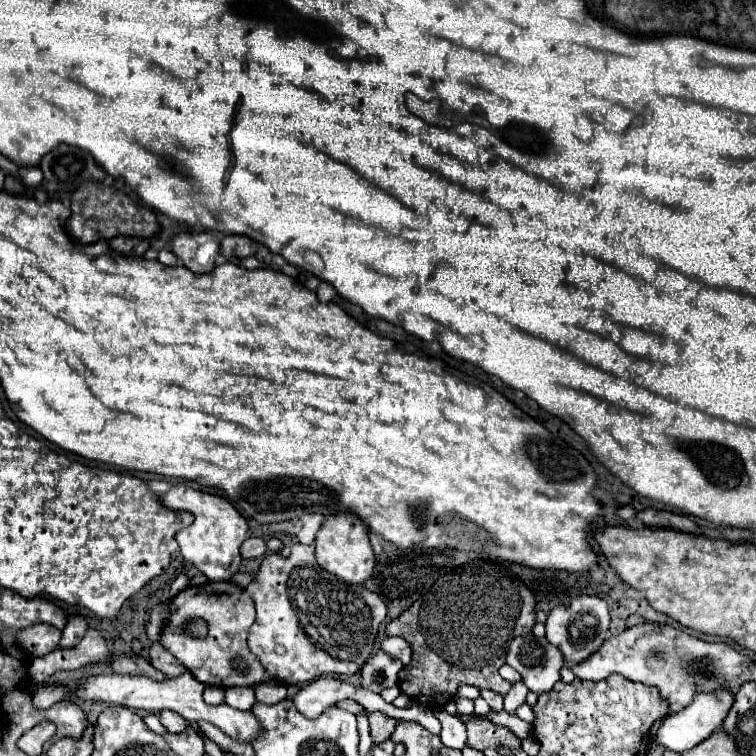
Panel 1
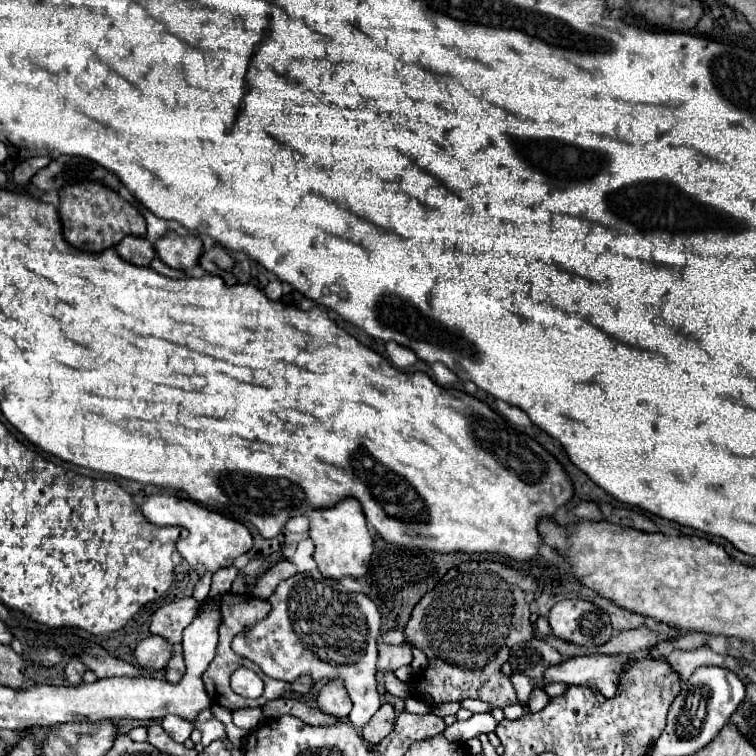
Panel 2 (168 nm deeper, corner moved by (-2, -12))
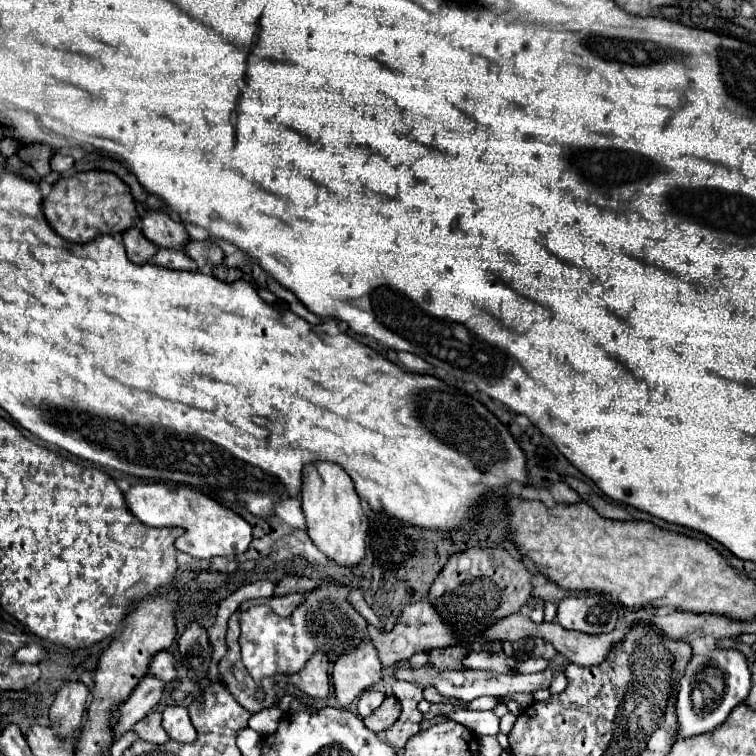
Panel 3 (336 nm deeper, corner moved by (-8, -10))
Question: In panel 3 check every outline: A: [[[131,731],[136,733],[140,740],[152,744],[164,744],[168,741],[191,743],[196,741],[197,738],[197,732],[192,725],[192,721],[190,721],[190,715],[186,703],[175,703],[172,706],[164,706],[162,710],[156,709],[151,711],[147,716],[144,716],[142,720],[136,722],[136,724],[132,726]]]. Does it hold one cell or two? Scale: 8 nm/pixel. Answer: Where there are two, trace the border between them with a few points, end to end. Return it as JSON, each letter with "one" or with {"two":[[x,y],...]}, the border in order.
{"A":{"two":[[161,710],[161,726],[168,735],[169,740]]}}

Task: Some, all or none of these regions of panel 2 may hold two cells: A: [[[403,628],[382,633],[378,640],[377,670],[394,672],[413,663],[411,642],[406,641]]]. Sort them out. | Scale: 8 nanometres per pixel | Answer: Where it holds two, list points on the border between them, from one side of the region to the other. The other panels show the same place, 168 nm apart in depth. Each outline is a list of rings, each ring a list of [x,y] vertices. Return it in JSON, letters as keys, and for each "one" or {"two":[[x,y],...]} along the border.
{"A":{"two":[[380,640],[390,645],[397,645],[406,641]]}}

